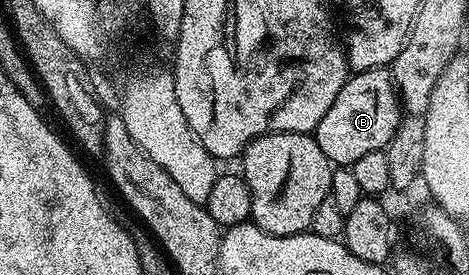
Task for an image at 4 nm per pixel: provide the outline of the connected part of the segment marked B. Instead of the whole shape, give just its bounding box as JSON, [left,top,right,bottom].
[314,67,402,166]

